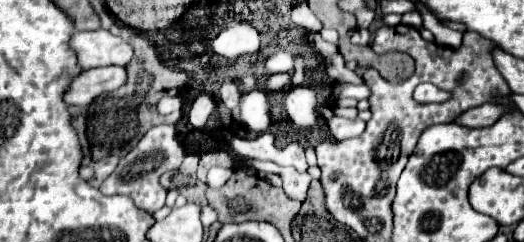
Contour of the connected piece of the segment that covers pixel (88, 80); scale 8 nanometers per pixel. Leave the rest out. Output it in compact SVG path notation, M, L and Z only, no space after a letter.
M119 65L81 71L81 75L77 75L77 79L73 79L73 83L69 85L69 91L65 91L65 103L85 107L93 99L121 87L125 79L125 69Z

